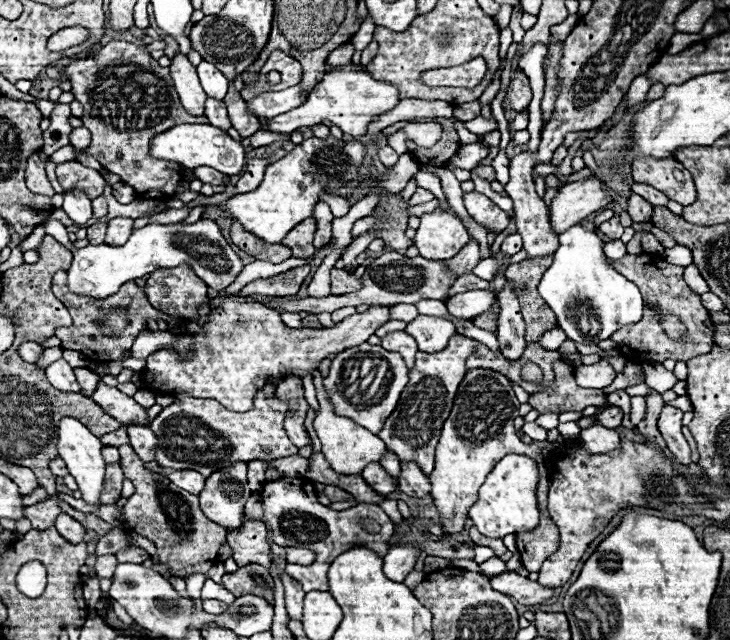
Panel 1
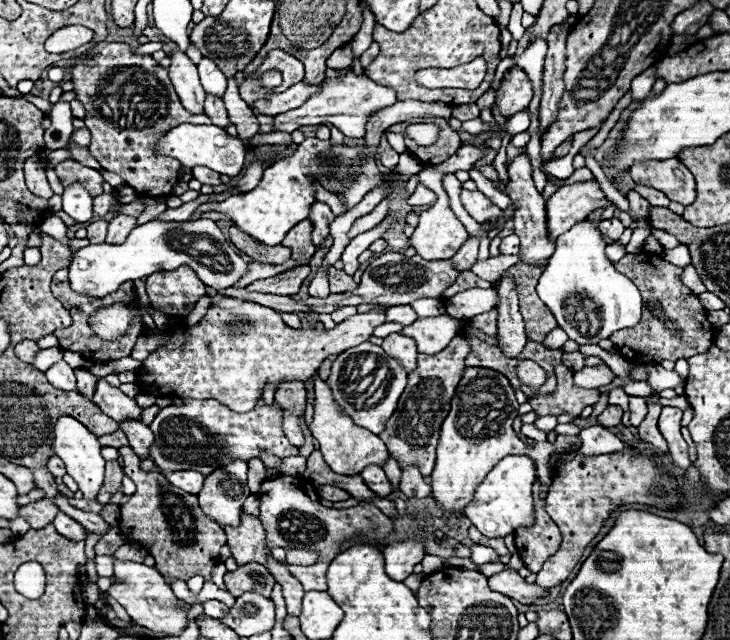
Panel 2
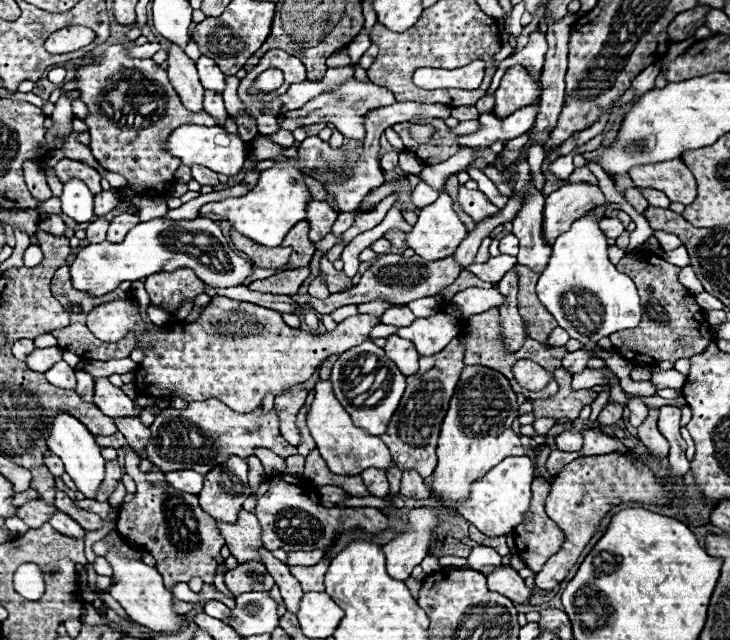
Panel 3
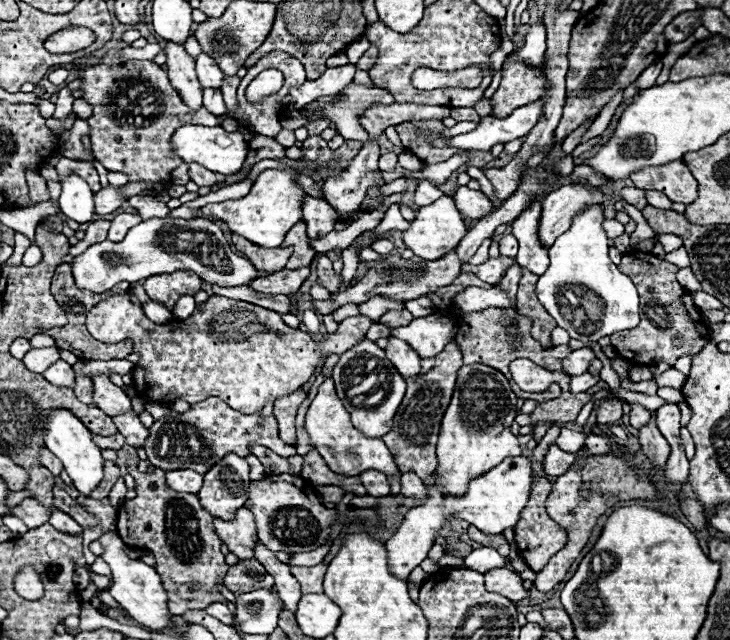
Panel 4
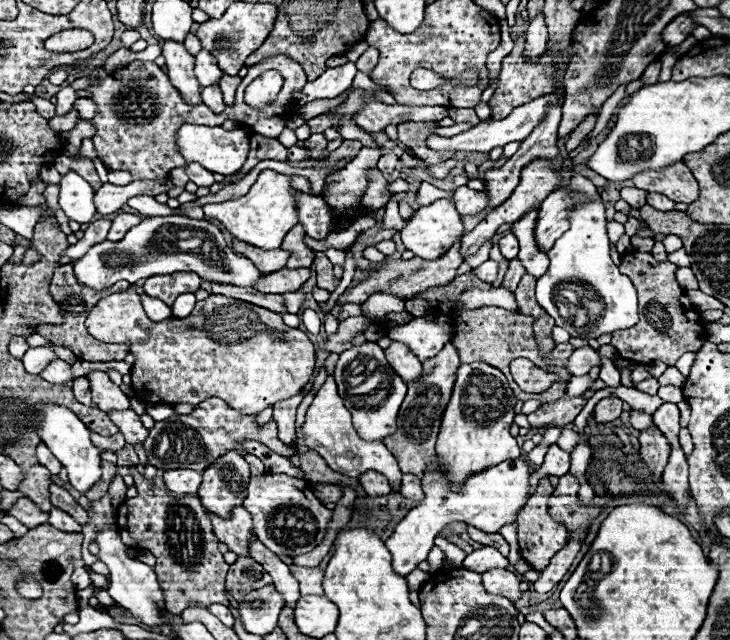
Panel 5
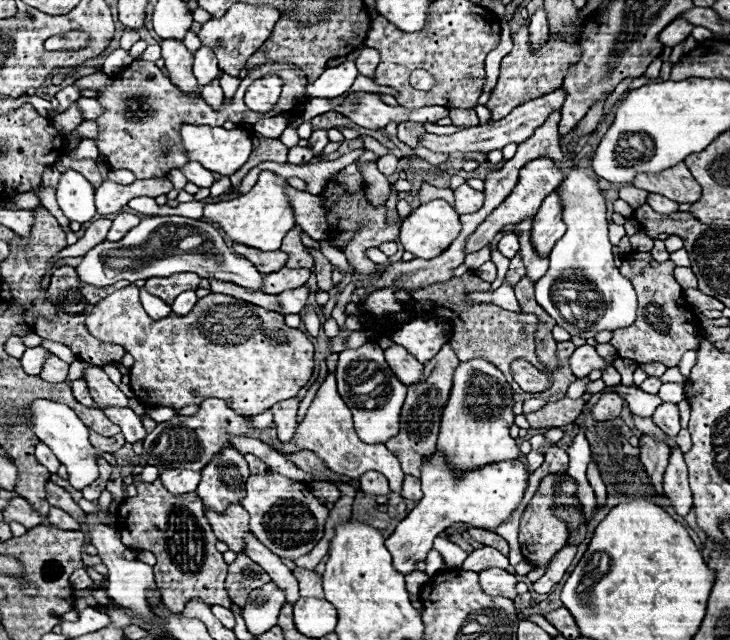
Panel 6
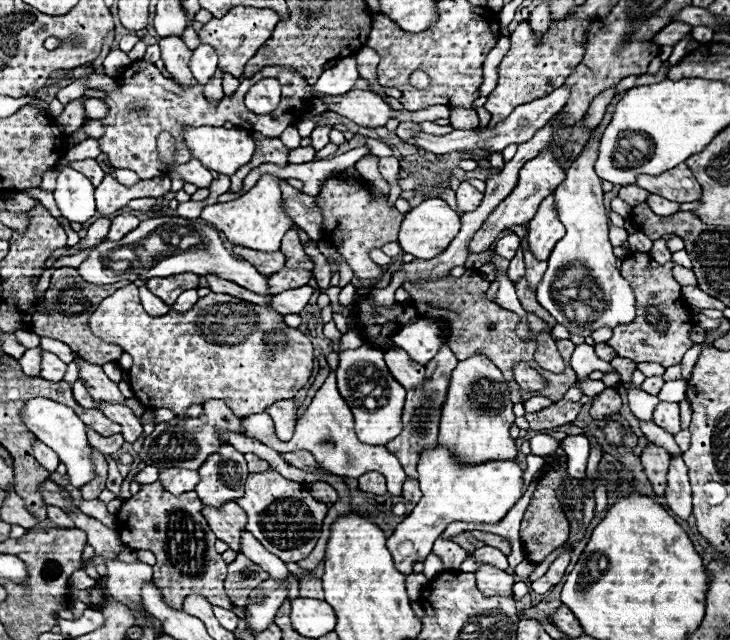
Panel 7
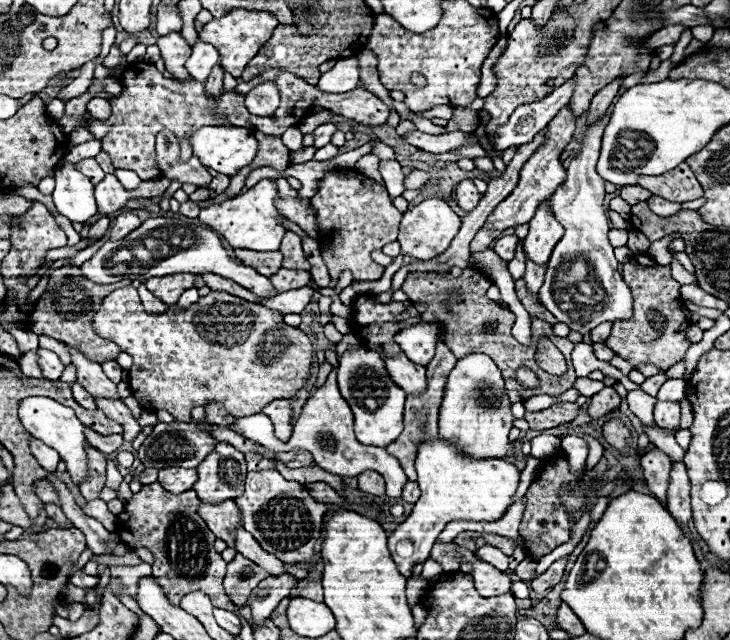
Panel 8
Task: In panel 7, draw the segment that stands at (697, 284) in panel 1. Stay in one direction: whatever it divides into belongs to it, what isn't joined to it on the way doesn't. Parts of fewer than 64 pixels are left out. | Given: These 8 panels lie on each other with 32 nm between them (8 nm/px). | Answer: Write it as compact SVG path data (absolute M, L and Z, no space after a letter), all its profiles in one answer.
M674 266L674 274L678 274L678 276L674 276L682 286L696 286L696 276L694 276L694 272L690 272L688 268L684 268L684 266Z

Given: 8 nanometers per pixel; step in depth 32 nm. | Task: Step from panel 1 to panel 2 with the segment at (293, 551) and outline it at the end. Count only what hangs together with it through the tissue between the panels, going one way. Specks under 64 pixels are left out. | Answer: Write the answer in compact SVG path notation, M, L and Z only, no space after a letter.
M288 550L286 562L288 564L300 564L300 566L312 566L318 562L318 552L309 550Z

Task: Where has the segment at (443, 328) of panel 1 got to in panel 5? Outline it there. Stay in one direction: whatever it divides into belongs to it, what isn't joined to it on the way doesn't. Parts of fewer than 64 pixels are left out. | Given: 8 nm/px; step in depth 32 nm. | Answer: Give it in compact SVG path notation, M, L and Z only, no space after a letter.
M422 316L414 318L404 326L396 326L388 332L390 340L400 340L418 356L420 362L436 356L446 342L450 342L454 332L454 322L446 316Z

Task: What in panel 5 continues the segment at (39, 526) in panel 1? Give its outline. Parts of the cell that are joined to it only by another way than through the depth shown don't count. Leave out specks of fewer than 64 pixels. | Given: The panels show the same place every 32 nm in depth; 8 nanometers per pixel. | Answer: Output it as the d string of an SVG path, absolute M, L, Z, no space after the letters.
M28 498L16 500L10 506L10 510L6 510L4 514L12 516L12 518L18 518L28 528L36 528L36 526L40 526L40 524L44 524L48 520L48 514L46 512L40 512L40 508L34 502L30 502Z

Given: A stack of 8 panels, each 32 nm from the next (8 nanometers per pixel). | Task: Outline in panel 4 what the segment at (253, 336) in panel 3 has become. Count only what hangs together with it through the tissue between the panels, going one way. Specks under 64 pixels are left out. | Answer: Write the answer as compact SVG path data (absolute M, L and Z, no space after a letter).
M128 290L126 294L116 294L102 300L86 314L86 328L92 336L96 336L96 340L100 342L132 340L134 342L132 350L140 354L140 360L136 362L136 370L132 370L132 378L134 378L136 394L140 398L158 402L158 390L160 390L160 402L184 400L188 404L196 404L210 396L216 396L216 398L222 398L230 408L242 414L260 412L266 406L266 402L270 400L274 402L278 398L284 398L296 392L300 386L304 386L310 380L320 356L346 352L348 348L358 344L360 338L366 336L370 326L372 326L370 318L362 314L350 316L340 322L334 334L326 334L324 340L314 342L308 332L286 326L282 320L282 314L260 308L256 304L242 302L242 300L228 300L226 296L210 296L206 302L198 304L192 316L186 320L168 320L164 324L154 324L144 316L142 304L132 290Z

